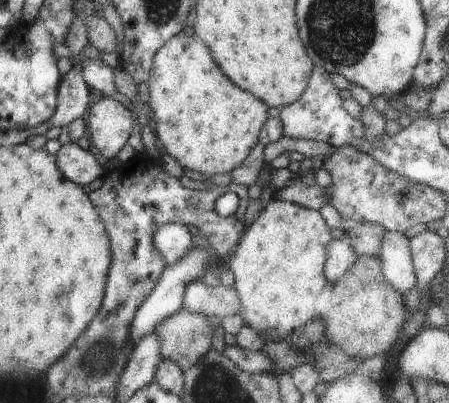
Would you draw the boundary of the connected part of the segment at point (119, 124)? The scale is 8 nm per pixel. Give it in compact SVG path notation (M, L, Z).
M104 96L88 109L87 138L104 159L112 159L126 145L134 118L133 111L114 98Z

